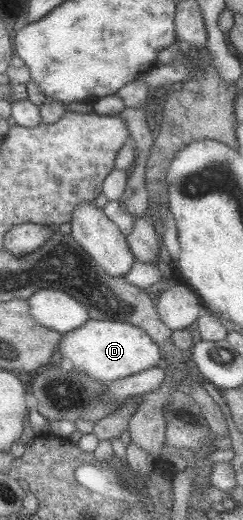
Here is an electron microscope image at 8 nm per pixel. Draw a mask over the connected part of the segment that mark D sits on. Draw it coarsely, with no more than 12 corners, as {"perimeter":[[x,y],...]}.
{"perimeter":[[90,318],[58,348],[105,383],[165,363],[144,329]]}

